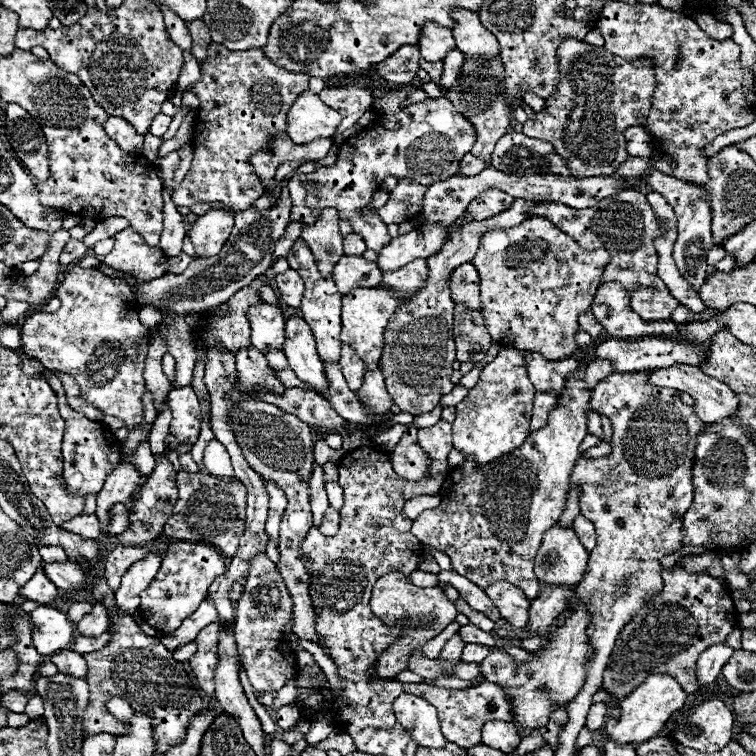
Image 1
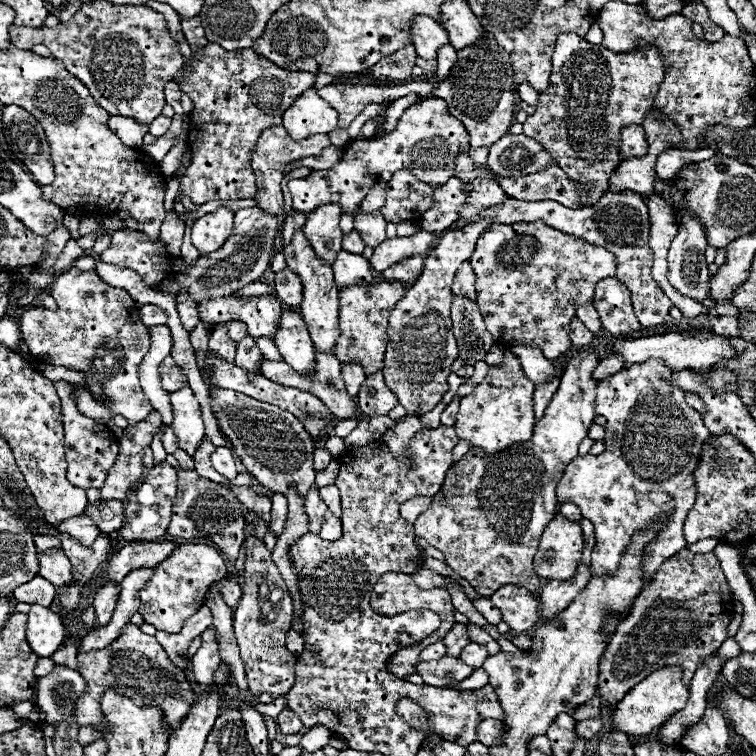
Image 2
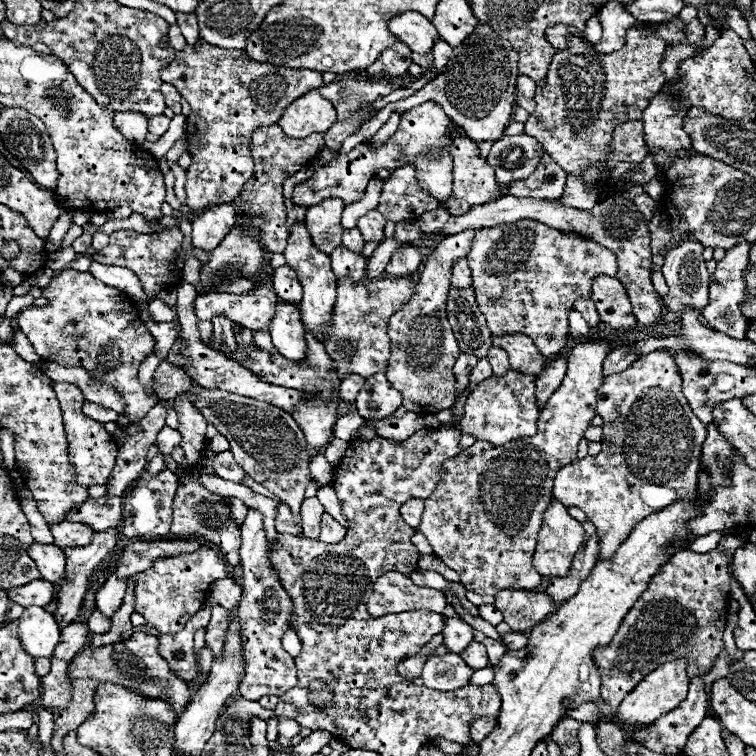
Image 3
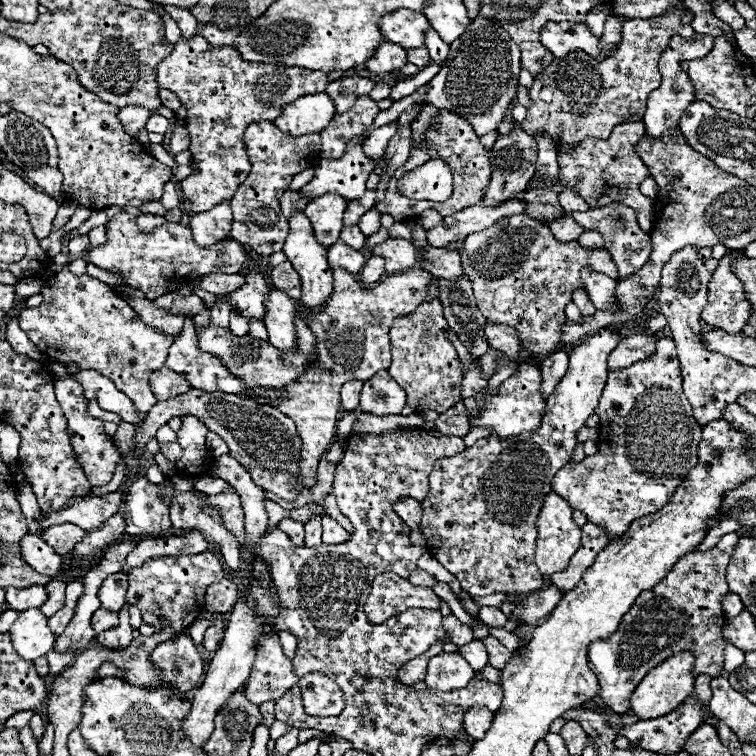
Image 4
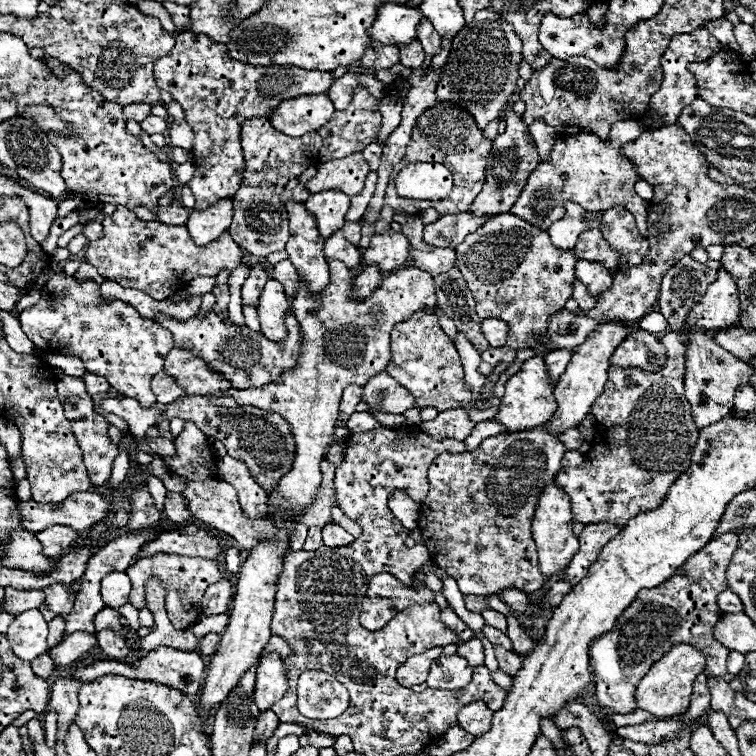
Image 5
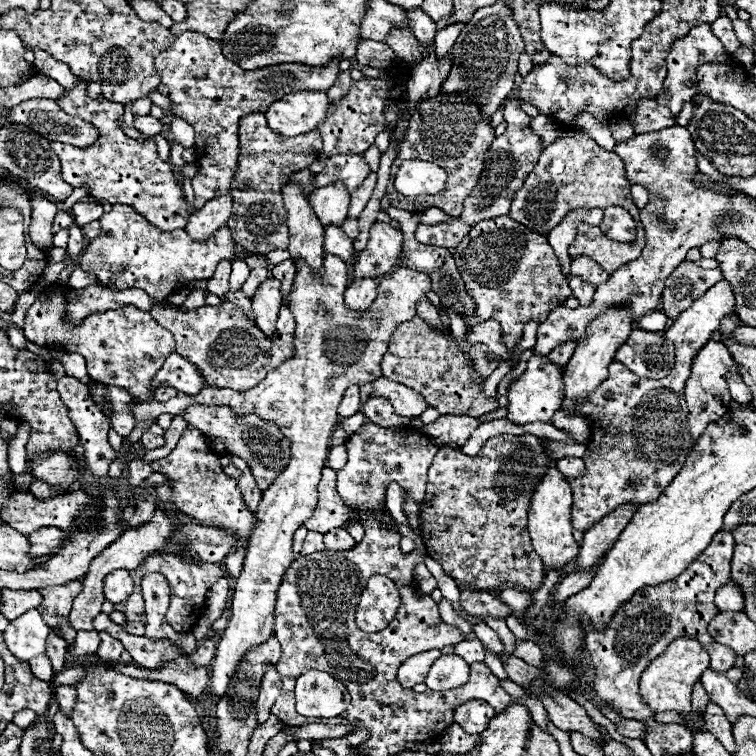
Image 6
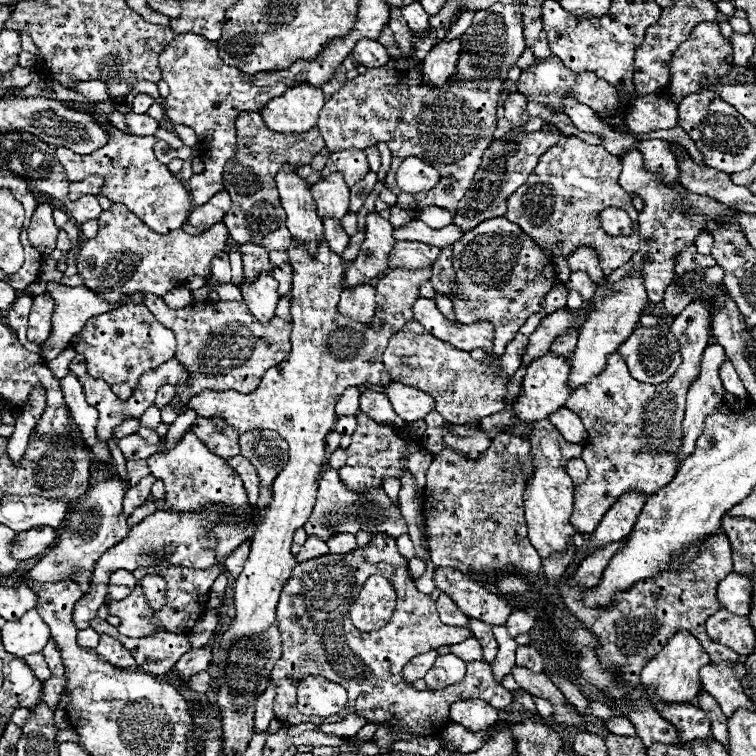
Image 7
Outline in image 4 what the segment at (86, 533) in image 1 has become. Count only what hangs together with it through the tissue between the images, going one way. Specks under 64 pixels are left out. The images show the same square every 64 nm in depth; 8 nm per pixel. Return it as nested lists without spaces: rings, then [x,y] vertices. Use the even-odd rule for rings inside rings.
[[[58,524],[54,528],[46,528],[40,538],[54,548],[56,554],[68,554],[72,552],[72,548],[82,540],[86,532],[82,532],[82,528],[74,528],[74,524]]]

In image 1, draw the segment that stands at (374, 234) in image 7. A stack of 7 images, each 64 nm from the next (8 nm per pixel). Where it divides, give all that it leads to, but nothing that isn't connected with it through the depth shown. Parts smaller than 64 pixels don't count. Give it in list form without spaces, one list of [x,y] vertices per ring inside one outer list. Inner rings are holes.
[[[412,260],[410,264],[398,268],[398,270],[388,270],[382,274],[382,284],[392,288],[402,300],[410,294],[414,294],[426,280],[428,276],[428,266],[426,260]]]

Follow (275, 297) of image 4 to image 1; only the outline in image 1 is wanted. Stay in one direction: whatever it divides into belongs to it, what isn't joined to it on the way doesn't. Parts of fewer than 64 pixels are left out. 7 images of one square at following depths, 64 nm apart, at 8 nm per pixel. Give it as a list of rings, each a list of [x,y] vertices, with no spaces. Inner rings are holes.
[[[298,316],[286,318],[282,352],[288,358],[288,366],[296,372],[296,376],[302,382],[314,386],[316,390],[328,388],[322,360],[316,352],[316,342],[312,338],[310,326],[302,318],[298,318]]]

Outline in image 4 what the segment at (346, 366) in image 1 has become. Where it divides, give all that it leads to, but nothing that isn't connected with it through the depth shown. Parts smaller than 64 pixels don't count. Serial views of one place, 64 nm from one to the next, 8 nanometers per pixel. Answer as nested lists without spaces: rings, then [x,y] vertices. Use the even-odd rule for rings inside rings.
[[[352,380],[352,382],[346,382],[344,386],[342,386],[342,412],[352,412],[356,406],[358,406],[358,402],[360,402],[360,390],[362,390],[362,382],[356,382],[356,380]]]

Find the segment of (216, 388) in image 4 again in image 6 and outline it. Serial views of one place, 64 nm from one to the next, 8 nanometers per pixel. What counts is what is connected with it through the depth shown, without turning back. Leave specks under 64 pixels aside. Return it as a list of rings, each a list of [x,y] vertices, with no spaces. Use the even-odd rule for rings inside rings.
[[[172,352],[162,368],[156,372],[156,376],[150,382],[150,390],[154,392],[158,386],[172,386],[184,394],[200,392],[204,382],[200,372],[194,368],[194,364],[186,362],[182,356]]]

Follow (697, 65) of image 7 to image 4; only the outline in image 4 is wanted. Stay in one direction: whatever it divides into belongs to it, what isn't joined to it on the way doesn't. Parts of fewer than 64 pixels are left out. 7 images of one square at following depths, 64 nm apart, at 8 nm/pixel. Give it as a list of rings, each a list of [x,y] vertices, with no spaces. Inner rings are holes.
[[[696,34],[692,40],[684,38],[684,36],[672,36],[668,48],[664,50],[662,58],[660,58],[660,74],[662,74],[662,84],[660,88],[656,88],[650,98],[648,98],[648,108],[644,112],[644,124],[646,124],[646,134],[652,138],[658,138],[662,132],[666,130],[674,130],[678,128],[678,120],[682,116],[682,112],[688,108],[688,104],[694,102],[694,86],[692,80],[686,76],[686,72],[682,70],[682,64],[688,60],[700,60],[706,56],[706,52],[710,52],[714,46],[714,38],[708,34]]]

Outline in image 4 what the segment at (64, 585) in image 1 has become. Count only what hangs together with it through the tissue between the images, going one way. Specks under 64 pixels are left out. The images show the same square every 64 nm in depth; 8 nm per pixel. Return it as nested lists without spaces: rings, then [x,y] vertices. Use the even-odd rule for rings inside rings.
[[[28,532],[18,544],[20,544],[22,560],[28,566],[32,566],[36,572],[42,572],[44,576],[50,576],[50,578],[58,576],[58,572],[62,570],[64,558],[56,554],[40,536]]]

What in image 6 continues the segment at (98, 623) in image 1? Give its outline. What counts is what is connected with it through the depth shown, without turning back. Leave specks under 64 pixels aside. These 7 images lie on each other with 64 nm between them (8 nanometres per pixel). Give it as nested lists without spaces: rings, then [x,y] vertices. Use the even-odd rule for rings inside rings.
[[[114,570],[104,580],[104,596],[112,604],[120,604],[132,594],[134,582],[128,570]]]

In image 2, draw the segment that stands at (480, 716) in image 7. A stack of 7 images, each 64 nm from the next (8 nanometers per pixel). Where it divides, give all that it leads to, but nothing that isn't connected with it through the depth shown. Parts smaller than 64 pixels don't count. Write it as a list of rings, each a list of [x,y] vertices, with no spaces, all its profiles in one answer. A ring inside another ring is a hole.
[[[492,718],[482,720],[482,722],[478,724],[478,728],[476,728],[478,742],[482,742],[482,744],[486,744],[486,746],[492,746],[494,740],[496,740],[496,736],[498,736],[498,732],[500,732],[502,728],[504,728],[504,724],[502,724],[500,720],[492,720]]]

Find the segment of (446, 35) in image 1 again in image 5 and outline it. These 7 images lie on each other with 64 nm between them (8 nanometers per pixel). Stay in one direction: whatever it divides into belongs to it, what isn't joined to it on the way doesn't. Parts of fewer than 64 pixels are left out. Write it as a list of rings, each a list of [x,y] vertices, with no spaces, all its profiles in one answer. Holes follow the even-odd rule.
[[[382,4],[376,10],[376,20],[368,30],[368,36],[382,44],[406,44],[416,40],[416,26],[420,22],[420,12],[416,8],[406,8],[398,4]]]

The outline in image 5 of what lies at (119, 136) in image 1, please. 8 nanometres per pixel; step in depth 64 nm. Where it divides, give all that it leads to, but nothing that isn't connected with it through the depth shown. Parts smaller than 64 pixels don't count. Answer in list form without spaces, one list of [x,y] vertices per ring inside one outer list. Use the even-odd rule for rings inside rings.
[[[134,102],[134,104],[130,104],[130,106],[126,106],[124,108],[124,118],[128,120],[128,118],[132,118],[132,120],[136,120],[136,122],[142,122],[144,118],[146,118],[146,114],[150,114],[150,104],[142,104],[142,102]]]

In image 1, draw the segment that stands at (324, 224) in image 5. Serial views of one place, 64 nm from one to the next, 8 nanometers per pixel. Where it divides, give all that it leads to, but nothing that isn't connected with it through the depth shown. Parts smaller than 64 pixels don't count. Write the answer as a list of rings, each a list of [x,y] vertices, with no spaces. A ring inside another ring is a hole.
[[[324,208],[320,210],[314,224],[304,226],[302,240],[310,246],[318,270],[324,276],[330,276],[334,270],[334,264],[342,258],[342,234],[338,230],[338,210],[336,208]]]

